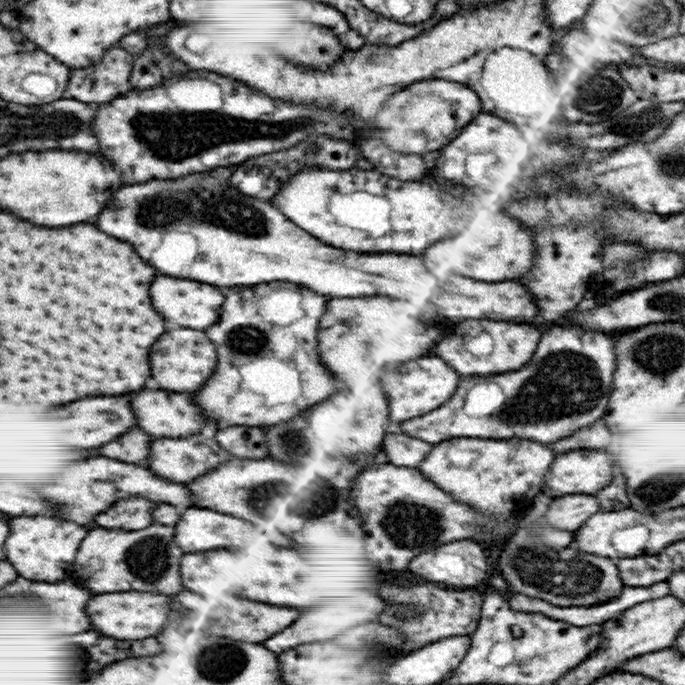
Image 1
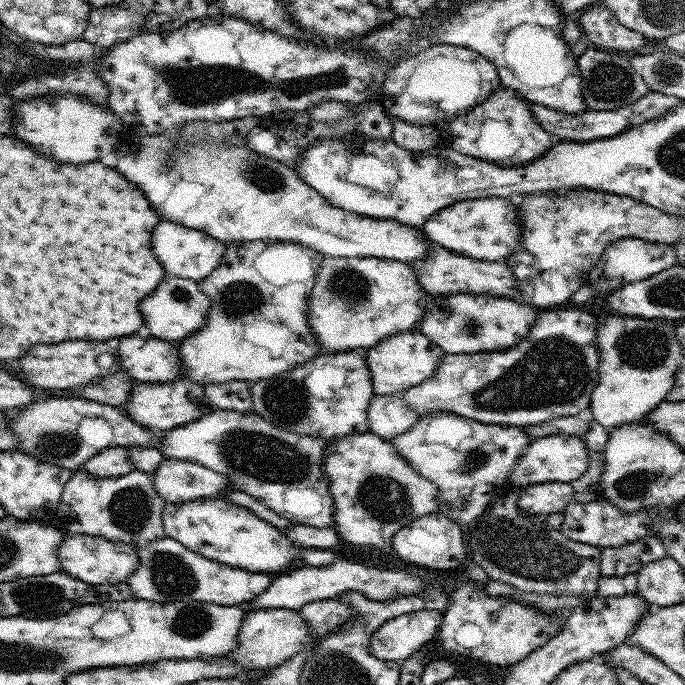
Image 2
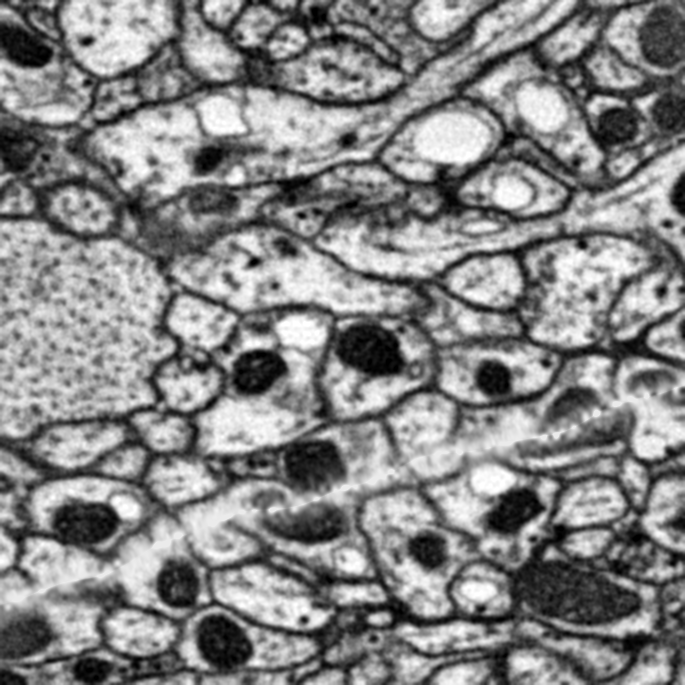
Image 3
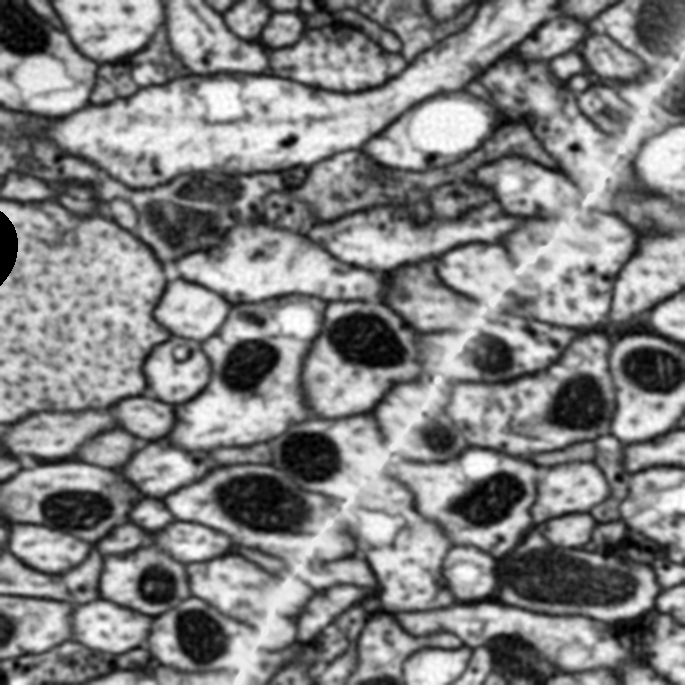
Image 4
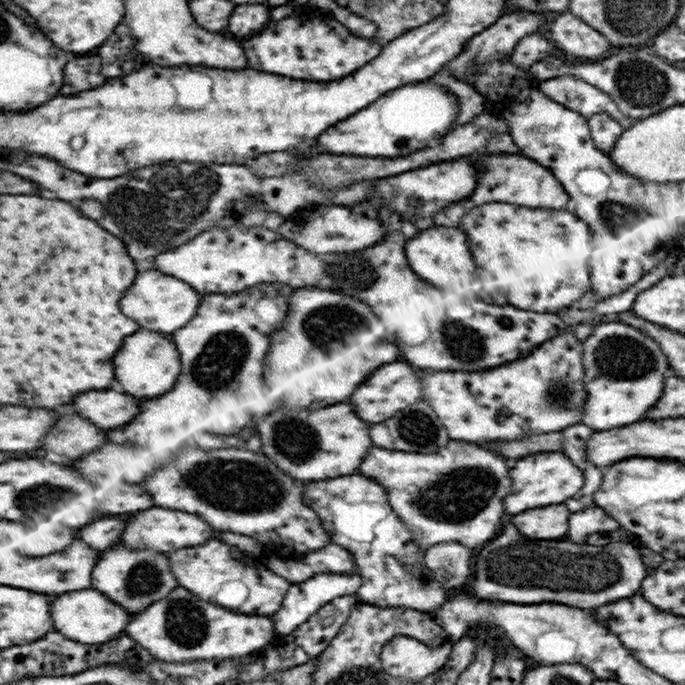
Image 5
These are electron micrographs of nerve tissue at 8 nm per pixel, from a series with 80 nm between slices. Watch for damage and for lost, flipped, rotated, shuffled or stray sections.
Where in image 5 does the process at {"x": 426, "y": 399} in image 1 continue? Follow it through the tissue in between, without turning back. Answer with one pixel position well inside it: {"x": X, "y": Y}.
{"x": 396, "y": 386}

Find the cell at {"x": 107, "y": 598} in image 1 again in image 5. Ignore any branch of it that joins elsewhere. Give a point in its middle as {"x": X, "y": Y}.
{"x": 87, "y": 617}

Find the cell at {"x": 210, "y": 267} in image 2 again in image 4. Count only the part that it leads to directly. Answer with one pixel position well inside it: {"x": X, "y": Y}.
{"x": 196, "y": 313}

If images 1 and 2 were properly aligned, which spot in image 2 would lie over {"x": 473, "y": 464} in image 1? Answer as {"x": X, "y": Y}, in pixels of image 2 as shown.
{"x": 459, "y": 443}

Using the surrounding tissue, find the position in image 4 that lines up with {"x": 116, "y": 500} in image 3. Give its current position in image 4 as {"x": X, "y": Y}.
{"x": 112, "y": 487}

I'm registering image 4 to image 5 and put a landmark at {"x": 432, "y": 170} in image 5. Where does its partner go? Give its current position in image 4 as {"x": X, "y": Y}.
{"x": 460, "y": 184}

